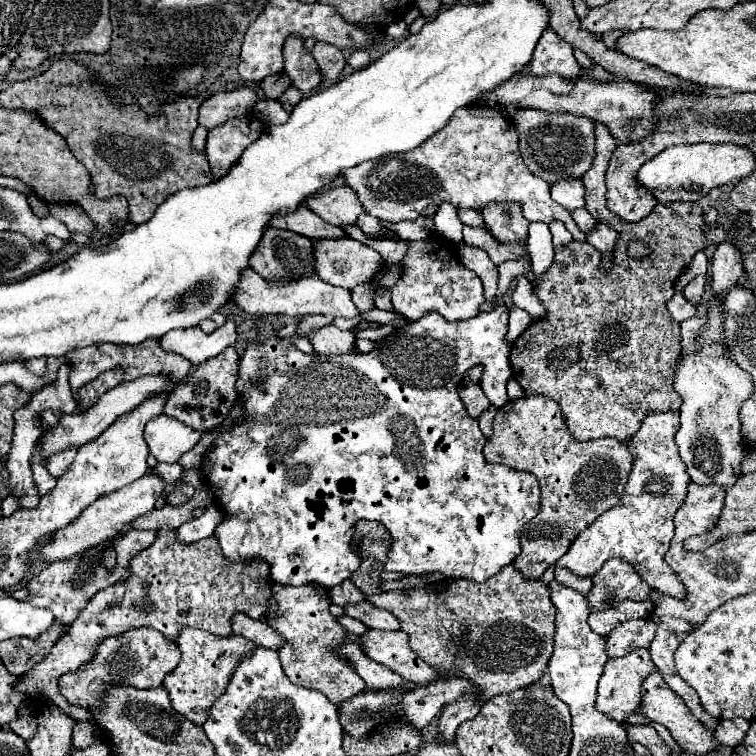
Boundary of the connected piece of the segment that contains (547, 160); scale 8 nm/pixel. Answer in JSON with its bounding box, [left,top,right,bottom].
[514,108,594,182]

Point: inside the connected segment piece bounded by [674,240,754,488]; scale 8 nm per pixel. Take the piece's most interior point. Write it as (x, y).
(712, 386)

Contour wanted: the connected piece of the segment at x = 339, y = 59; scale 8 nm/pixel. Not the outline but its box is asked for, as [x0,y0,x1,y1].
[312,42,346,80]

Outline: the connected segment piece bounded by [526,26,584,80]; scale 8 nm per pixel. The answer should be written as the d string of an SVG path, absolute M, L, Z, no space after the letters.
M550 26L534 48L534 56L526 66L534 76L564 76L564 80L580 80L584 76L582 66L572 54L572 46L564 42Z

